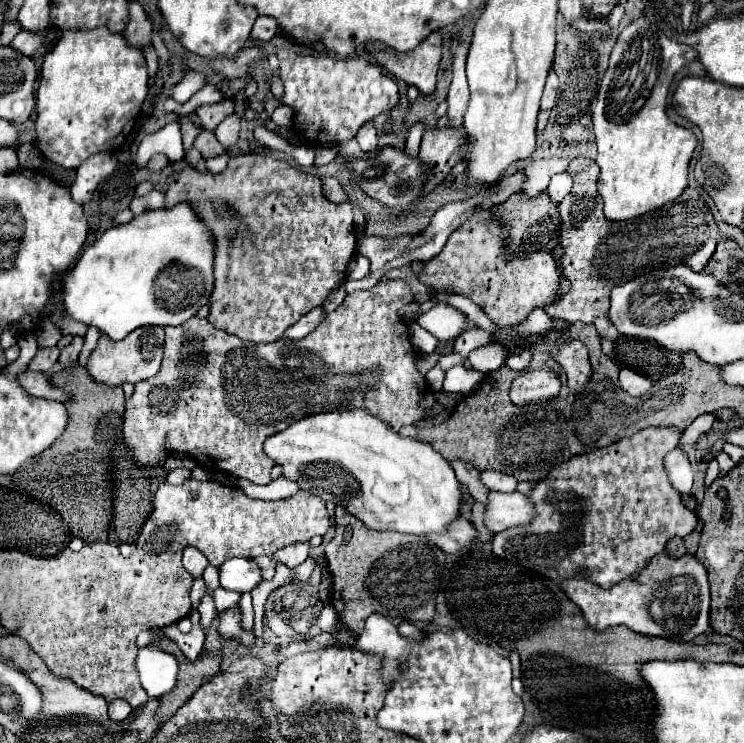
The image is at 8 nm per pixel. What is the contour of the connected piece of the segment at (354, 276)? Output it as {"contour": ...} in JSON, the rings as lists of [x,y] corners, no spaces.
{"contour":[[[355,256],[351,262],[349,262],[349,274],[347,274],[347,280],[361,280],[365,278],[369,272],[369,260],[365,256]]]}

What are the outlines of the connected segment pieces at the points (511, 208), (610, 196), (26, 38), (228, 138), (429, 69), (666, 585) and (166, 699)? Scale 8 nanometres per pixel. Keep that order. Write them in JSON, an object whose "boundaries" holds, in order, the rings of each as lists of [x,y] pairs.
{"boundaries":[[[[517,192],[509,196],[503,204],[497,204],[491,208],[493,220],[507,226],[507,260],[511,256],[529,256],[535,248],[545,248],[545,242],[557,242],[559,244],[559,232],[561,232],[561,220],[557,212],[557,204],[549,200],[547,192],[539,194],[537,198],[527,198],[523,192]]],[[[645,18],[629,24],[621,30],[611,50],[609,68],[601,82],[597,102],[593,108],[593,126],[597,136],[597,166],[599,180],[597,190],[605,202],[605,216],[609,220],[631,220],[643,216],[651,210],[661,208],[667,202],[673,202],[687,188],[687,170],[691,154],[697,146],[697,138],[691,130],[675,126],[665,112],[665,100],[669,92],[669,84],[673,76],[689,62],[697,60],[697,52],[693,52],[687,44],[677,44],[669,40],[663,32],[659,32],[653,24],[647,24]]],[[[21,30],[11,40],[11,48],[15,48],[17,52],[23,52],[23,54],[35,54],[43,46],[43,42],[45,40],[41,40],[41,36],[35,36],[35,34],[29,34],[29,32]]],[[[233,112],[233,114],[229,114],[229,116],[217,126],[217,130],[215,130],[217,140],[219,140],[227,150],[233,148],[233,146],[237,144],[237,140],[239,140],[239,126],[241,126],[241,118]]],[[[437,30],[431,32],[429,38],[425,38],[413,52],[401,54],[381,50],[375,54],[375,58],[399,80],[419,88],[423,94],[433,94],[437,84],[437,70],[441,64],[441,40],[443,34]]],[[[667,554],[655,556],[637,578],[627,578],[609,590],[581,578],[581,574],[565,580],[565,594],[583,610],[587,624],[595,630],[623,624],[629,630],[645,636],[659,636],[677,642],[691,642],[709,628],[709,582],[707,570],[695,556],[685,554],[673,558]]],[[[203,654],[195,662],[187,662],[187,666],[181,666],[175,688],[159,698],[159,710],[157,710],[159,722],[169,720],[197,692],[201,684],[209,682],[219,672],[219,668],[221,668],[219,654]]]]}

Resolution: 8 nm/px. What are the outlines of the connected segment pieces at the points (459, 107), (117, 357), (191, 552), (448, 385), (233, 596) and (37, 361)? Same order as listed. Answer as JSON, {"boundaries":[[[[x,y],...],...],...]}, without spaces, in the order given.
{"boundaries":[[[[459,46],[453,56],[453,82],[449,86],[449,96],[447,96],[447,118],[449,126],[461,126],[467,102],[469,102],[469,88],[467,88],[467,78],[465,78],[465,58],[467,58],[467,48]]],[[[141,326],[133,330],[129,336],[125,336],[121,342],[113,342],[109,336],[101,336],[97,342],[97,348],[93,350],[89,362],[87,362],[87,372],[103,384],[117,386],[117,384],[137,384],[141,380],[149,380],[157,374],[163,358],[163,328],[161,326]]],[[[187,546],[187,548],[183,550],[183,566],[185,566],[185,570],[187,570],[189,574],[193,574],[195,578],[199,578],[199,576],[203,574],[203,570],[205,570],[207,564],[209,564],[207,558],[205,558],[197,548]]],[[[453,366],[445,374],[443,390],[455,392],[455,394],[469,394],[475,390],[475,386],[481,382],[483,374],[477,370],[465,370],[465,366]]],[[[215,588],[215,604],[217,604],[217,608],[219,610],[225,610],[225,608],[229,608],[229,606],[233,606],[233,604],[237,604],[239,602],[239,594],[237,592],[231,592],[231,590],[225,590],[225,588]]],[[[39,348],[39,352],[33,356],[33,360],[29,362],[29,370],[35,372],[49,372],[59,360],[59,348]]]]}

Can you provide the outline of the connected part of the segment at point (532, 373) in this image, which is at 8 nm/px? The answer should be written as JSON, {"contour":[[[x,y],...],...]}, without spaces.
{"contour":[[[523,370],[513,380],[509,396],[513,404],[523,406],[533,400],[553,398],[561,390],[561,380],[555,370]]]}

